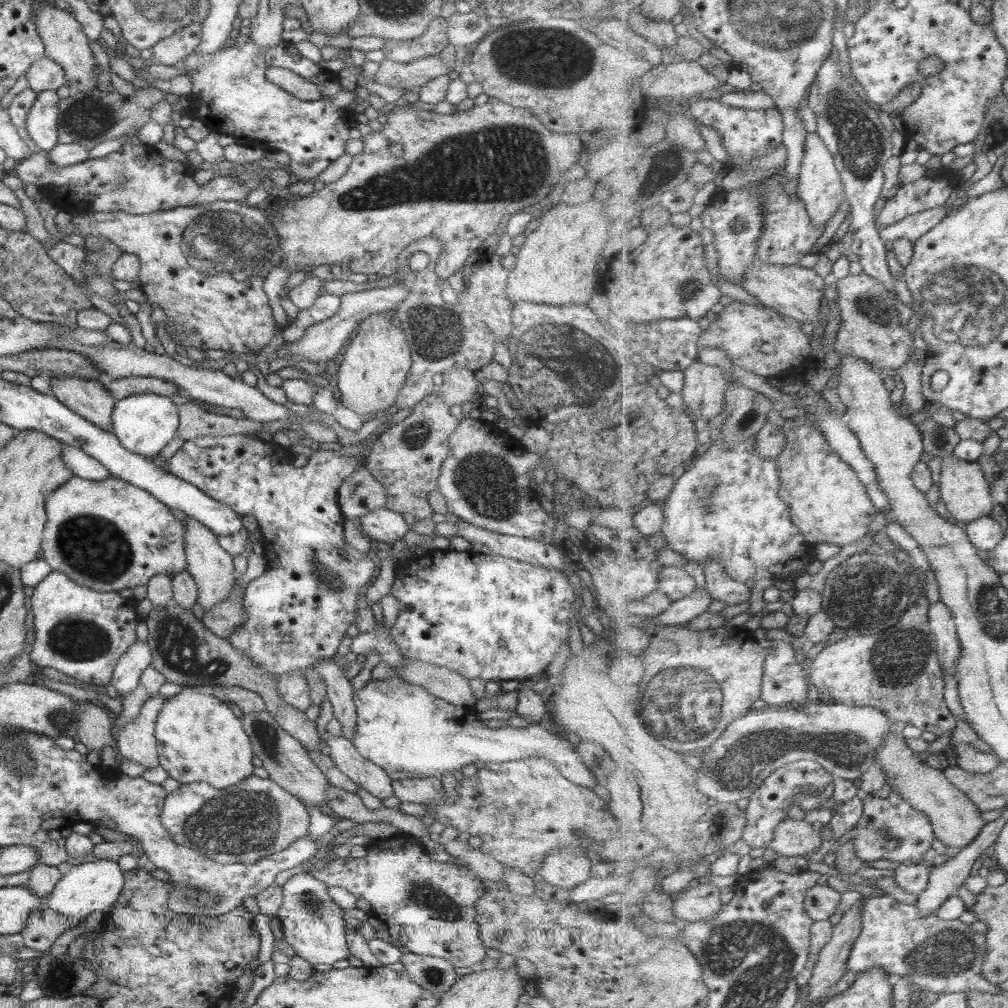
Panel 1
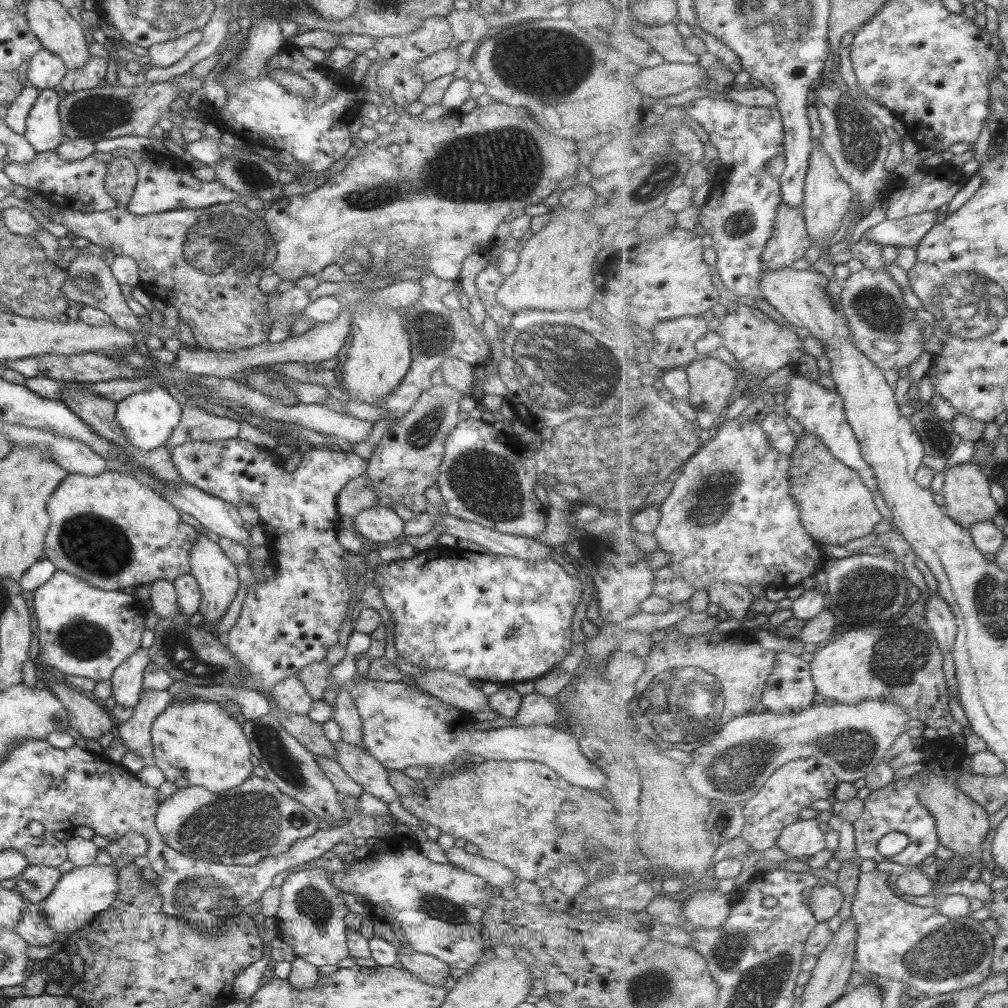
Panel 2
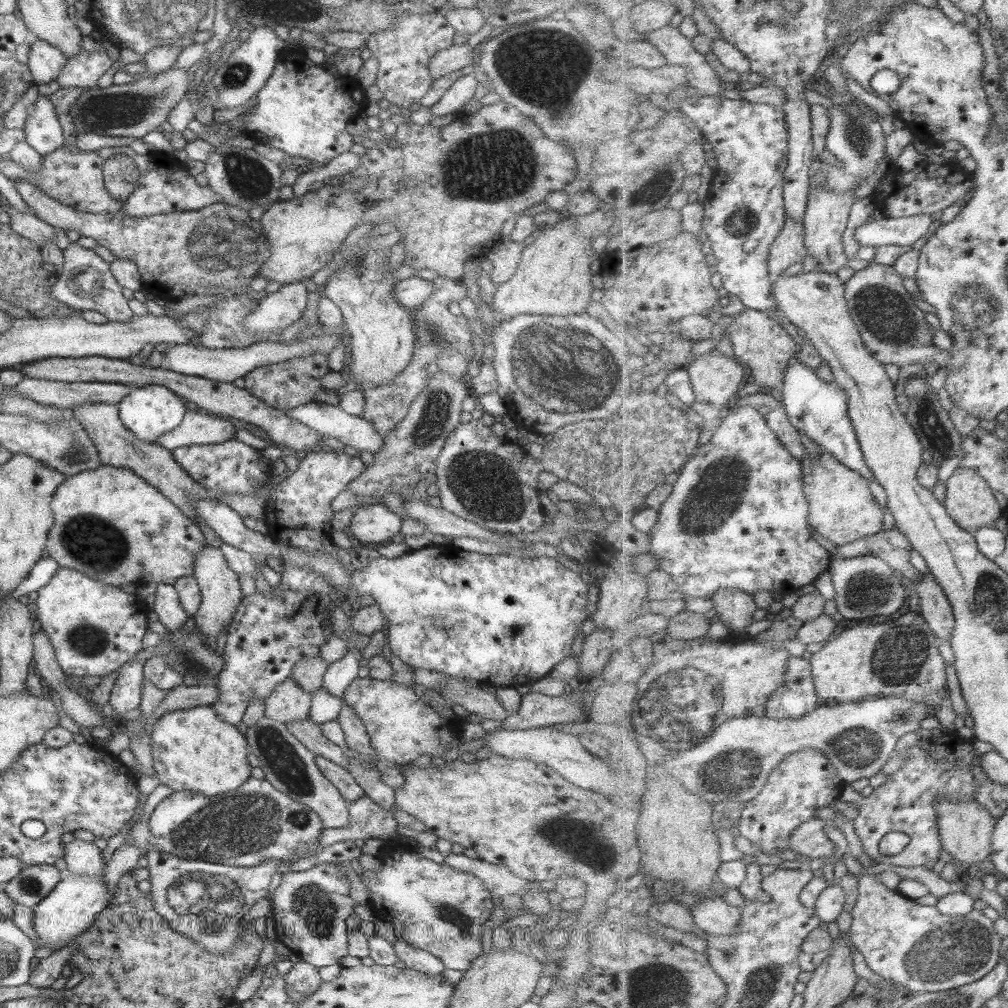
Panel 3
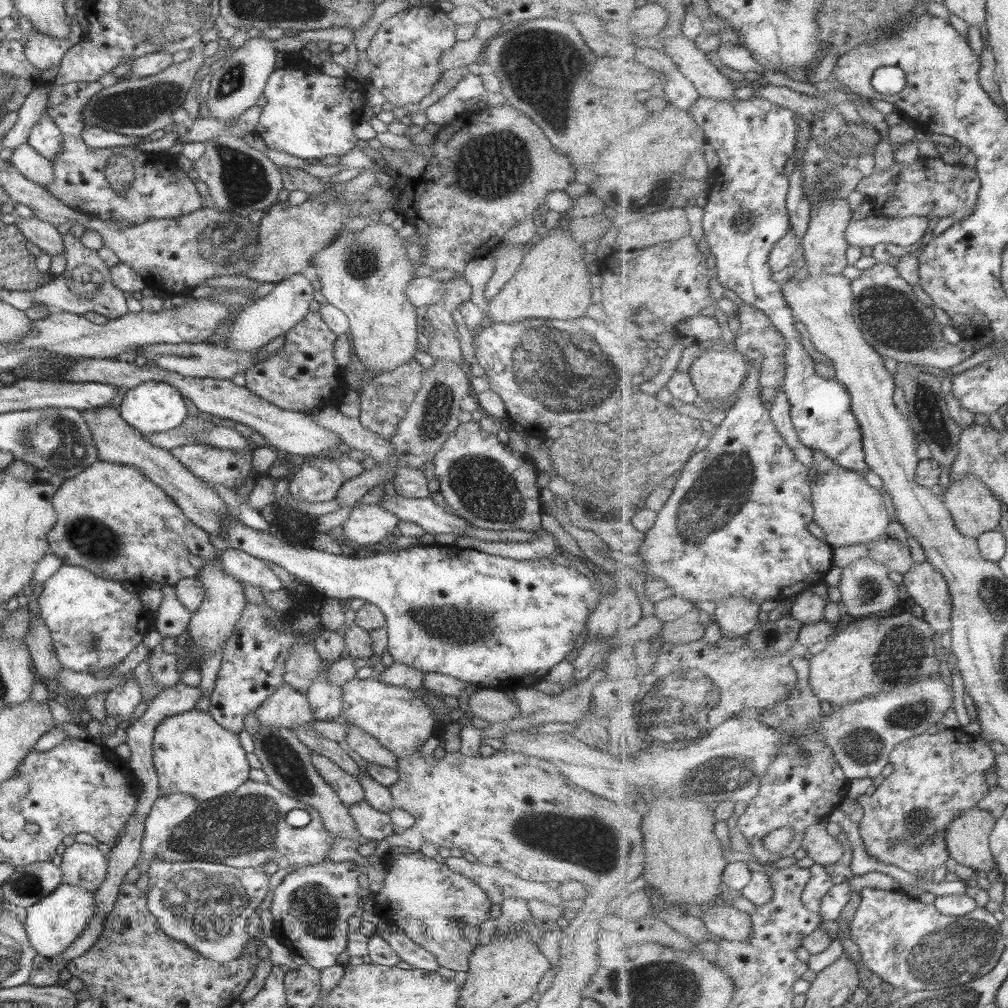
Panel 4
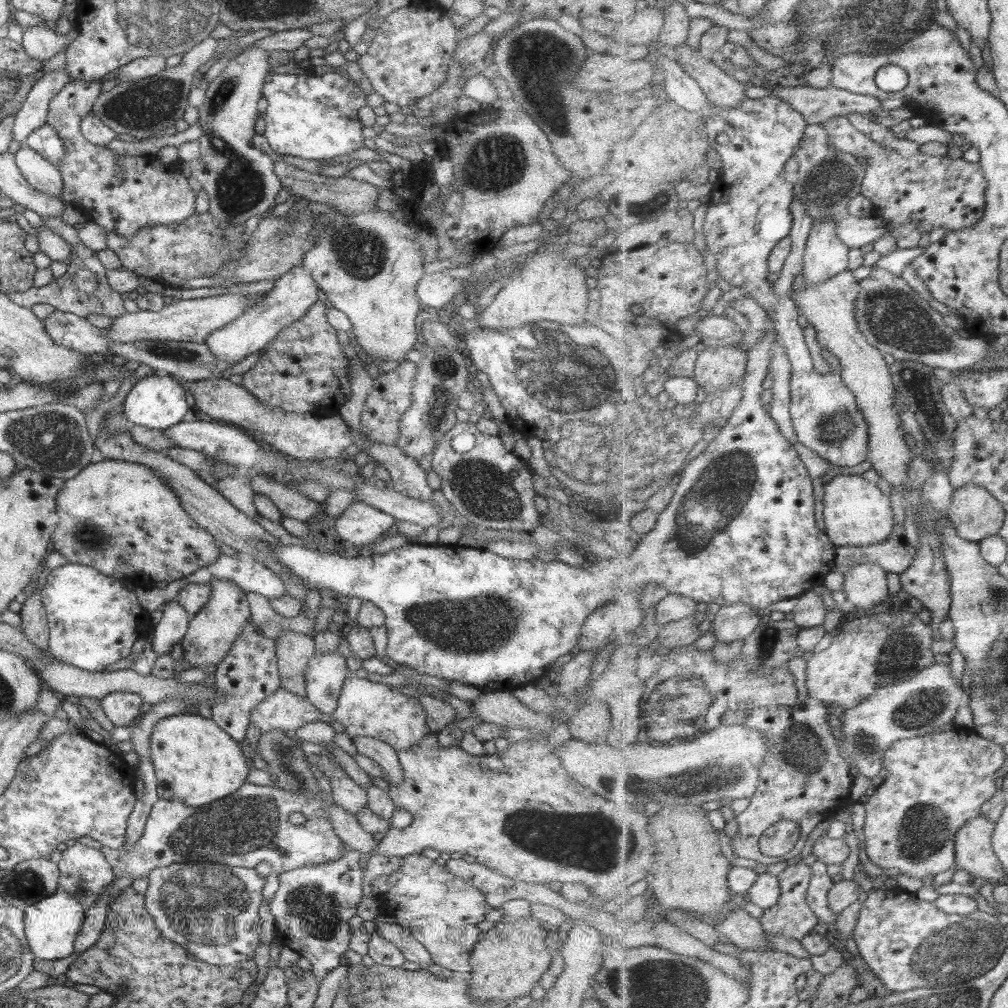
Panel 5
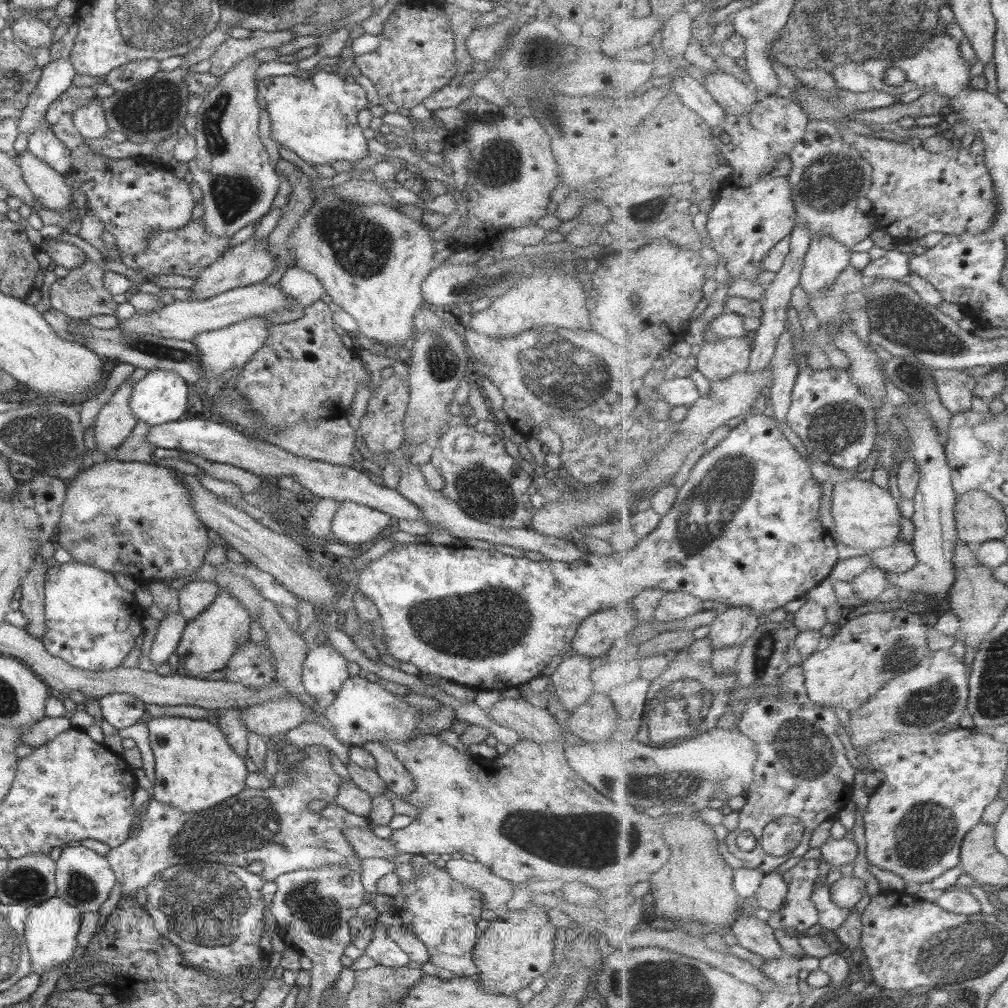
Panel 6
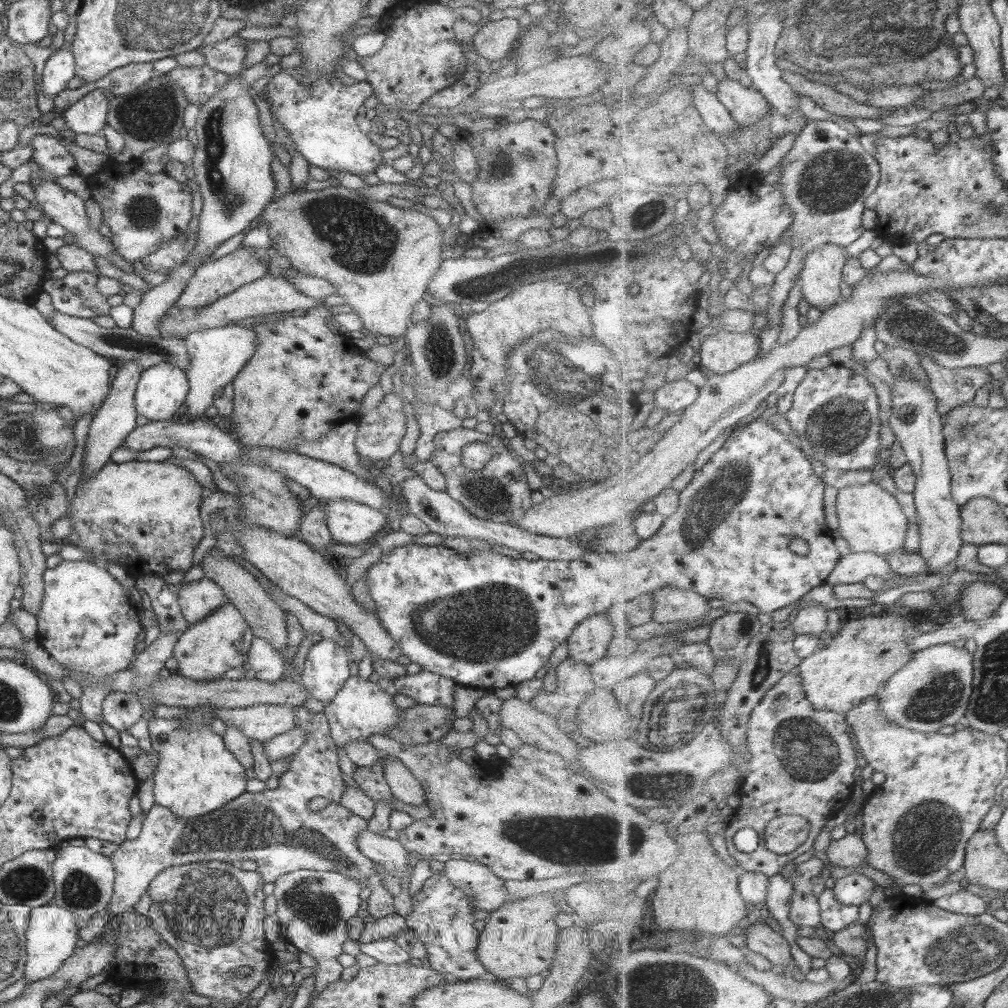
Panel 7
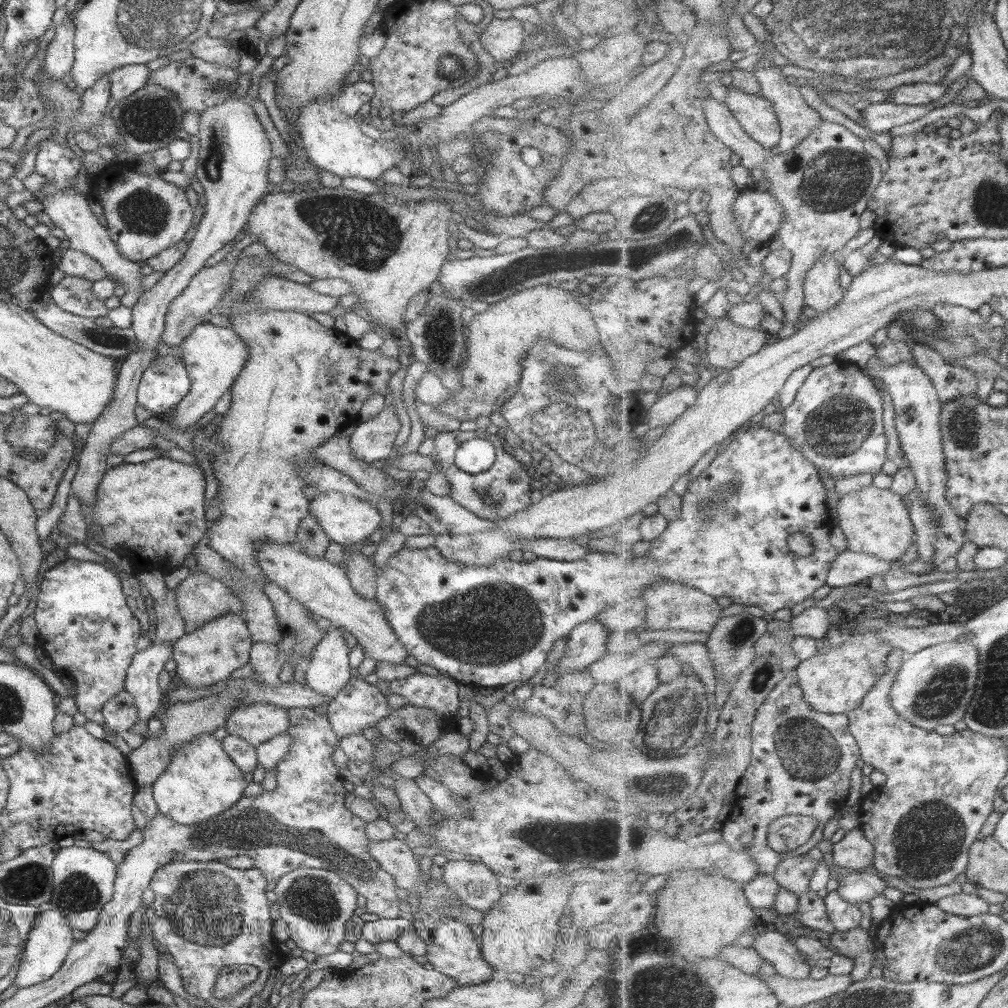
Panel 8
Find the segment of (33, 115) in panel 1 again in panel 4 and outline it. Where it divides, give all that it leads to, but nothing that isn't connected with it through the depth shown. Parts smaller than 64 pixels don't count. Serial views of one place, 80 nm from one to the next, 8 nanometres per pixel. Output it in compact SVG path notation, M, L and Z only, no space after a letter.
M43 112L37 124L29 129L26 143L47 160L51 160L57 153L61 152L61 135L62 130L53 124L53 120Z

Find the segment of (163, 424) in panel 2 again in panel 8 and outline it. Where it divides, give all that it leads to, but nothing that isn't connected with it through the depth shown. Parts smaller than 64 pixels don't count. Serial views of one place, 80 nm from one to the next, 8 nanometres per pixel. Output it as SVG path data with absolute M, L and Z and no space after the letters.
M155 357L142 372L136 404L148 410L151 416L165 414L187 394L189 387L190 380L179 357Z

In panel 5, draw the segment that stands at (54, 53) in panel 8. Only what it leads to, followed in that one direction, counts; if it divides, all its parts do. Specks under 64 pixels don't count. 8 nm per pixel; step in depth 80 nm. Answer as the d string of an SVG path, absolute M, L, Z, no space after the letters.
M64 68L45 73L26 93L25 101L15 112L11 129L12 140L25 144L30 132L46 124L49 102L62 86L67 84L68 76Z

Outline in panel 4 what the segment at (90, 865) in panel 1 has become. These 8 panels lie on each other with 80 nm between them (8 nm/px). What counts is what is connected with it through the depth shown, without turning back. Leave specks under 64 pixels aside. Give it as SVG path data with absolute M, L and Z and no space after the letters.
M59 883L53 892L45 898L41 898L35 904L25 908L24 932L29 940L29 944L35 950L36 955L44 958L57 956L67 950L67 946L77 939L90 918L93 918L96 911L94 892L86 888L78 887L69 883Z

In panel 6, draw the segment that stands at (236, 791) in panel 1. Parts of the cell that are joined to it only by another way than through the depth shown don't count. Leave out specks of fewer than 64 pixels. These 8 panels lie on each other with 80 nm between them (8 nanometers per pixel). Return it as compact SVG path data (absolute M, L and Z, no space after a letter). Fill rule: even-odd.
M307 746L305 759L295 763L294 778L289 778L281 789L274 786L263 790L243 787L241 792L200 811L183 812L168 804L149 799L136 834L129 836L123 844L110 848L104 856L113 871L114 879L121 884L121 895L133 897L137 888L144 887L158 872L173 866L177 861L190 858L238 867L245 867L251 862L261 862L263 869L259 875L268 881L273 881L276 876L285 872L341 863L347 865L351 872L360 874L360 859L345 840L342 830L345 827L368 828L367 821L365 817L351 814L333 802L340 777L331 769L327 751L324 746ZM311 800L324 800L326 807L317 812L311 811L307 807Z

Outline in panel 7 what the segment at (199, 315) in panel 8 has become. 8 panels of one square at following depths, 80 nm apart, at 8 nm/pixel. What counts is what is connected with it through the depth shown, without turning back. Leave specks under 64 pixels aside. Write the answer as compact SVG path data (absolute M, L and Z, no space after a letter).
M237 247L231 254L227 254L218 260L208 260L199 264L189 280L186 281L182 293L177 297L173 307L204 307L244 284L263 278L268 274L267 265L262 259L255 257L255 254L253 254L255 250L256 248Z

